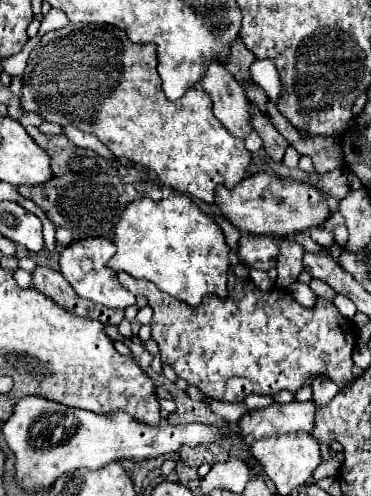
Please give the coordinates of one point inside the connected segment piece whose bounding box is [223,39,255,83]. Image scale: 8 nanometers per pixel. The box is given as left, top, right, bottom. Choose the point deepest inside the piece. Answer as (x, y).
(240, 57)

